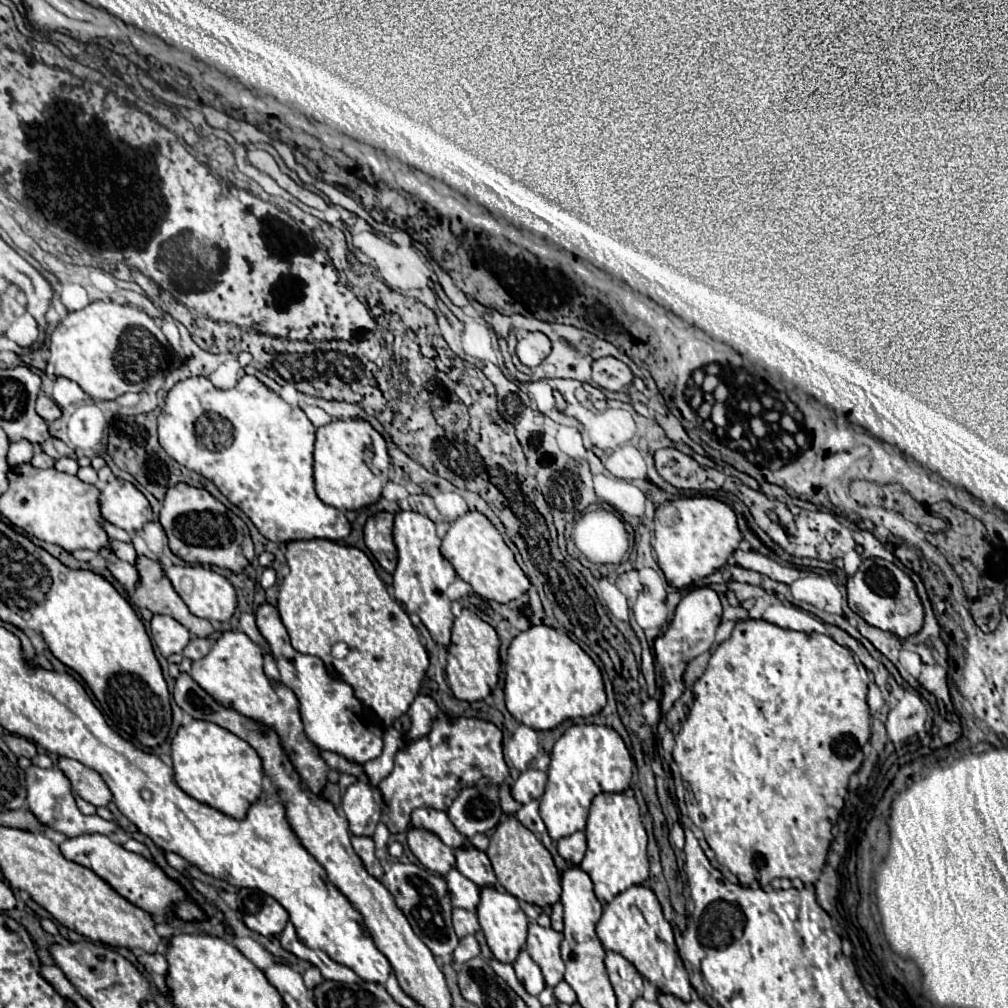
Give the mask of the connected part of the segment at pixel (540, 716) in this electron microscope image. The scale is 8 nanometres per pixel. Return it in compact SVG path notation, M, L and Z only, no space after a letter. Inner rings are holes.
M541 624L513 638L507 652L505 704L517 722L535 730L551 730L565 718L597 714L605 702L601 670L567 634Z

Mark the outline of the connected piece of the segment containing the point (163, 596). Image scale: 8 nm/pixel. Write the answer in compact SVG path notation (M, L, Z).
M139 556L135 562L135 568L139 572L139 582L133 592L133 604L139 608L149 608L153 614L169 614L179 624L183 624L189 632L205 638L213 632L213 626L209 620L197 618L189 612L185 602L179 598L179 594L173 590L169 578L165 576L159 562Z

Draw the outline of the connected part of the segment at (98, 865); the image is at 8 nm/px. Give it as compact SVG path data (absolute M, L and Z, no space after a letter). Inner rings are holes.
M81 834L81 836L65 840L59 848L67 860L93 870L107 884L111 884L123 898L127 898L131 904L147 910L151 916L167 916L169 912L175 912L183 920L203 920L205 918L205 914L199 910L199 906L189 902L185 898L185 892L181 890L181 886L175 884L171 878L167 878L167 874L159 866L155 866L153 862L145 860L139 854L125 850L123 846L111 842L103 834Z

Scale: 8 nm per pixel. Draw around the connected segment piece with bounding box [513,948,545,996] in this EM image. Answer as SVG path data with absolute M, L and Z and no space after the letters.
M527 948L521 950L521 954L517 956L513 968L515 968L515 974L517 974L519 982L525 986L525 990L529 994L537 996L545 988L545 980L543 980L541 968L537 966L537 962L533 962L531 954L527 952Z

